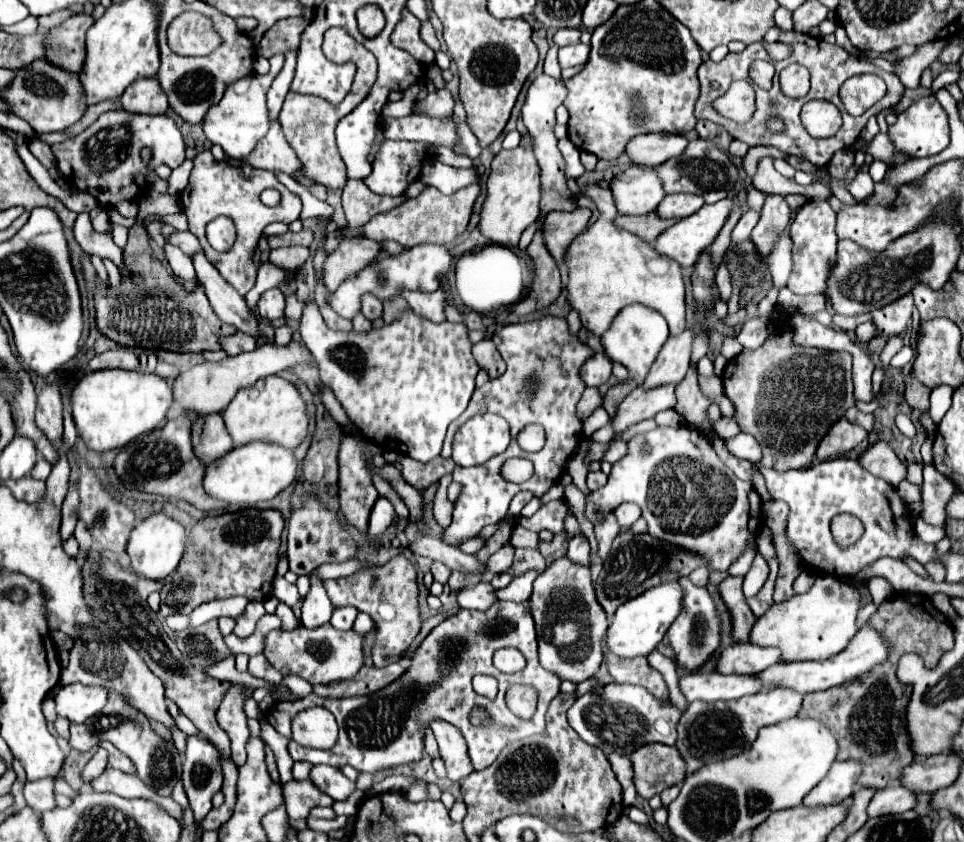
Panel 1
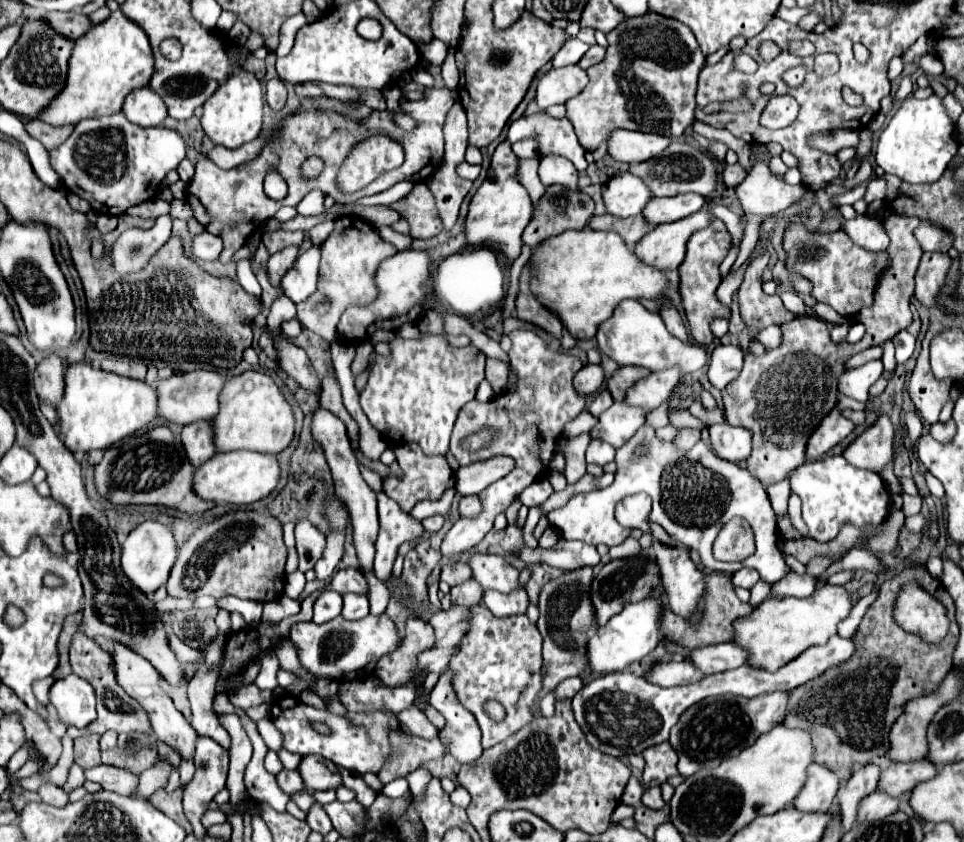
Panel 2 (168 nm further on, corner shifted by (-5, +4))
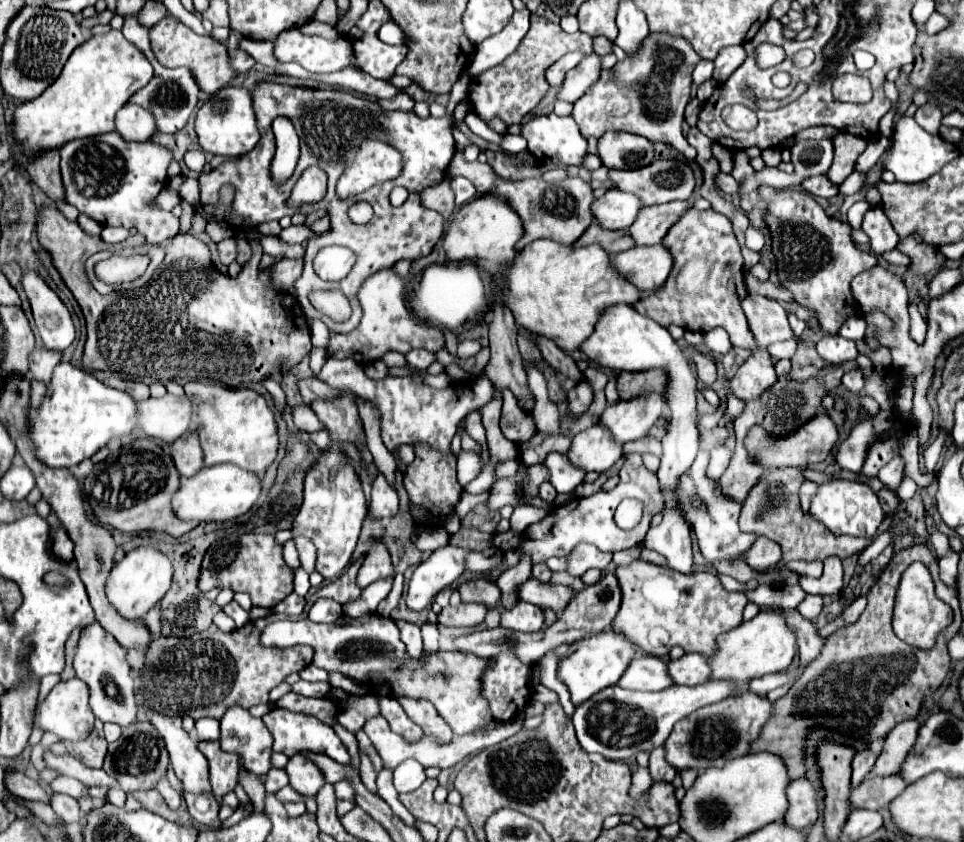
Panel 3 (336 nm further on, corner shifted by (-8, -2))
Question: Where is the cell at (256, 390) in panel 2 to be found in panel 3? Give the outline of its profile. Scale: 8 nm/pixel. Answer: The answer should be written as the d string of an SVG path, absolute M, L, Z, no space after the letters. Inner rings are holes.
M186 382L186 396L192 402L190 430L196 432L202 452L204 466L236 464L242 470L264 474L274 462L278 452L278 434L274 412L266 406L262 394L246 388L226 388L220 384Z

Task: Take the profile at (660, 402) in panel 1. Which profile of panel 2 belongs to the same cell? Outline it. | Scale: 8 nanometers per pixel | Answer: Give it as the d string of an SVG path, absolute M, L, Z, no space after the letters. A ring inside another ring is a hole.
M627 402L613 404L599 416L599 424L591 430L591 438L609 442L615 448L621 448L643 424L647 414L639 406Z

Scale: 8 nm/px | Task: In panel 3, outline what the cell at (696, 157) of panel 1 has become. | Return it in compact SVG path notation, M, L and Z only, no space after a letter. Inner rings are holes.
M676 158L654 160L652 164L648 164L644 168L638 168L638 170L610 170L608 176L616 184L616 188L638 196L642 206L664 204L664 202L670 202L670 200L686 200L696 186L694 172L688 166L688 162L686 160L676 160Z

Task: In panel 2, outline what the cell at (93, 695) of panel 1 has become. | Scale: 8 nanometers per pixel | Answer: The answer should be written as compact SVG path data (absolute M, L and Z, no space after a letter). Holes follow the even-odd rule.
M75 674L57 680L51 686L49 696L51 696L51 704L59 712L59 718L69 726L83 728L89 722L93 722L97 716L93 686L87 680L77 678Z

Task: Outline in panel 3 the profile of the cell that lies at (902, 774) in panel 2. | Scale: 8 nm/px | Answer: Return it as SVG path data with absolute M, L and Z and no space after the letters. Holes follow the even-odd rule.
M870 776L864 782L860 782L860 786L852 788L850 792L850 808L864 808L864 810L880 810L884 806L888 806L892 802L892 798L896 798L902 790L906 788L906 784L898 778L898 776Z

